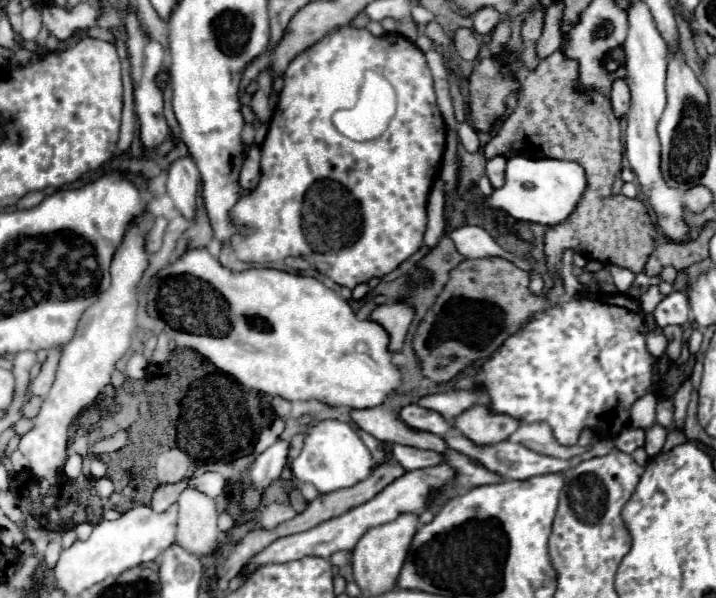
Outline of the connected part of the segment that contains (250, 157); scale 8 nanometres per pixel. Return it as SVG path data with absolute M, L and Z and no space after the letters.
M252 148L246 154L246 160L240 172L240 186L246 190L252 190L258 186L258 182L260 182L260 150Z

